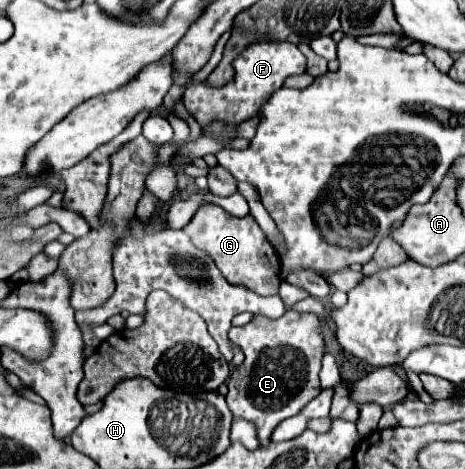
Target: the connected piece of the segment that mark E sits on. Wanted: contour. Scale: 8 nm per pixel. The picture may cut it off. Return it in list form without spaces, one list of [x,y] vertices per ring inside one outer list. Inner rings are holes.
[[[287,311],[275,321],[255,315],[249,325],[233,327],[229,339],[243,349],[245,359],[229,377],[227,405],[235,417],[253,421],[261,445],[267,445],[273,429],[283,419],[297,415],[315,395],[321,393],[319,371],[325,355],[323,323],[313,313],[297,311]]]

